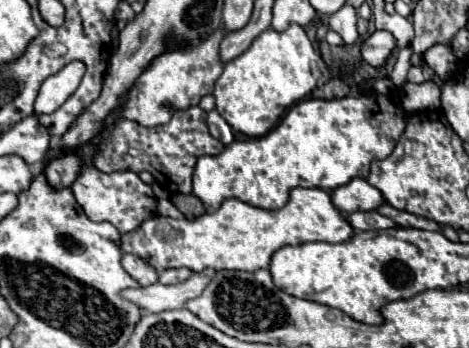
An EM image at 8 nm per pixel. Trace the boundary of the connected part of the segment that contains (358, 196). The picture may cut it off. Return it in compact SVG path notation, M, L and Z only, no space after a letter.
M353 179L347 185L333 189L331 199L341 213L371 211L383 203L381 193L375 187L371 187L365 179Z

